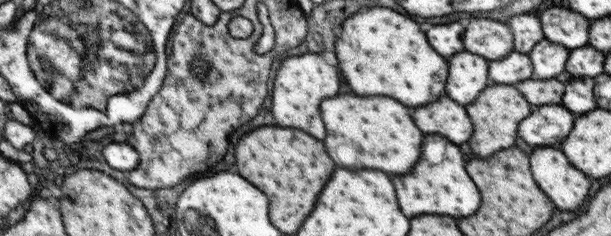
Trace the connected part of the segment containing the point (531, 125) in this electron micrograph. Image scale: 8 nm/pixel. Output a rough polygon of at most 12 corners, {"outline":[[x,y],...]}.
{"outline":[[558,105],[538,107],[518,135],[530,147],[556,145],[574,115]]}

